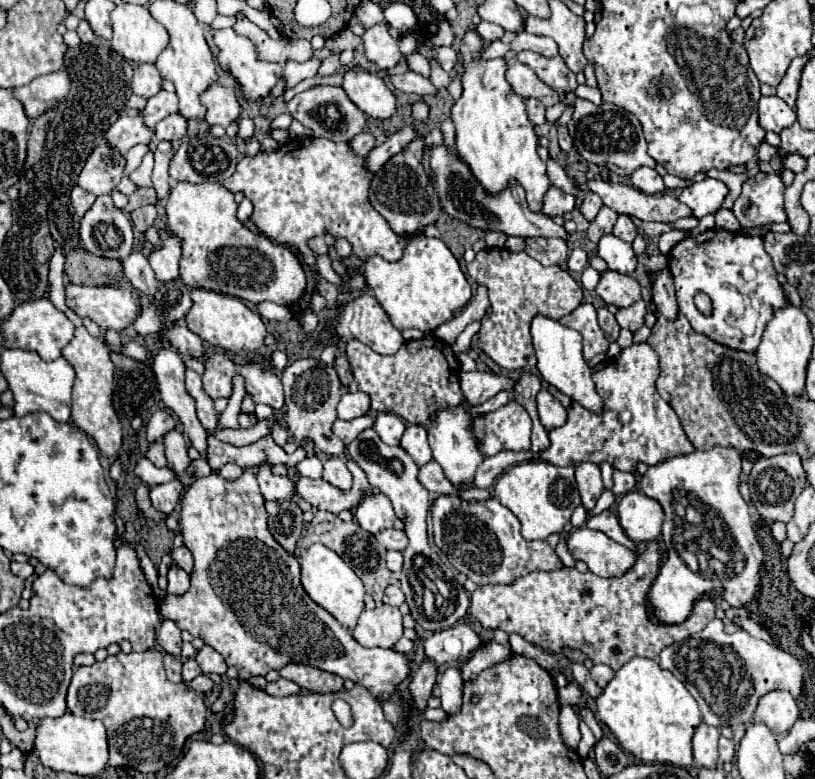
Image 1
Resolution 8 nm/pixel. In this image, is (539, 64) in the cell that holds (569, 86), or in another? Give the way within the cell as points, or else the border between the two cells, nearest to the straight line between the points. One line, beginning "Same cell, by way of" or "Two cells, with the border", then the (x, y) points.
Same cell, by way of (539, 72)

